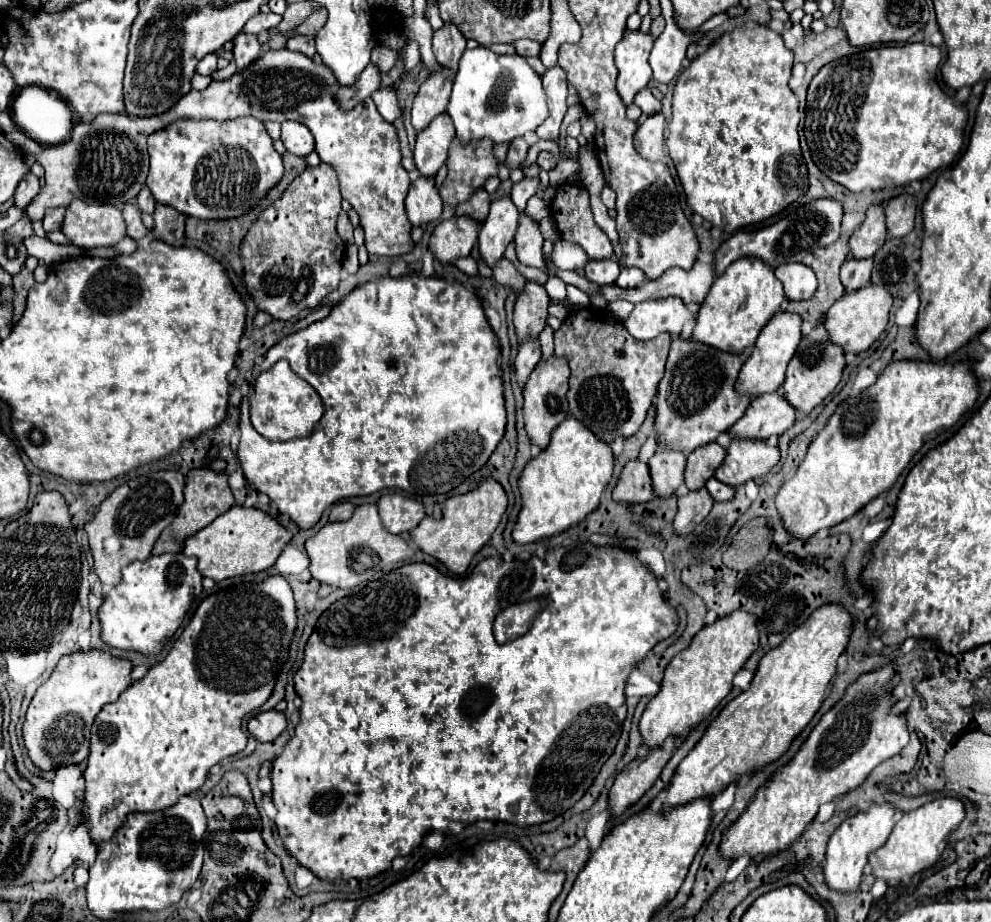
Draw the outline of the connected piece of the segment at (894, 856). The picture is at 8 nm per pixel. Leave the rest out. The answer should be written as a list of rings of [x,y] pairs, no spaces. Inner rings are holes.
[[[939,797],[929,801],[913,811],[901,815],[895,823],[887,843],[869,855],[869,865],[875,877],[881,877],[889,883],[897,883],[903,877],[913,877],[915,873],[931,867],[945,845],[945,837],[965,819],[965,805],[957,797]]]

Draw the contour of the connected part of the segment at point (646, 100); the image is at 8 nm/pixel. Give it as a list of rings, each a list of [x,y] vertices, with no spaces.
[[[643,89],[641,93],[637,93],[637,97],[633,99],[633,103],[639,105],[641,111],[647,113],[647,115],[653,115],[653,113],[661,111],[661,103],[659,103],[659,99],[655,99],[655,97],[651,95],[649,89]]]

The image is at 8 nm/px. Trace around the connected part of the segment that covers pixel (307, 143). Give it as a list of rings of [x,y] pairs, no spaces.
[[[285,121],[281,125],[281,141],[291,155],[307,157],[313,151],[313,135],[311,131],[297,121]]]

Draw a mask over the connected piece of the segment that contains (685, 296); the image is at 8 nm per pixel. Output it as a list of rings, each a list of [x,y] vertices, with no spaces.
[[[697,261],[691,269],[681,269],[681,267],[667,269],[659,279],[645,281],[637,285],[635,289],[621,289],[617,285],[605,285],[601,287],[601,293],[607,301],[615,301],[619,297],[633,303],[675,295],[675,297],[681,297],[683,303],[689,305],[689,303],[703,303],[713,281],[715,281],[715,265]]]

